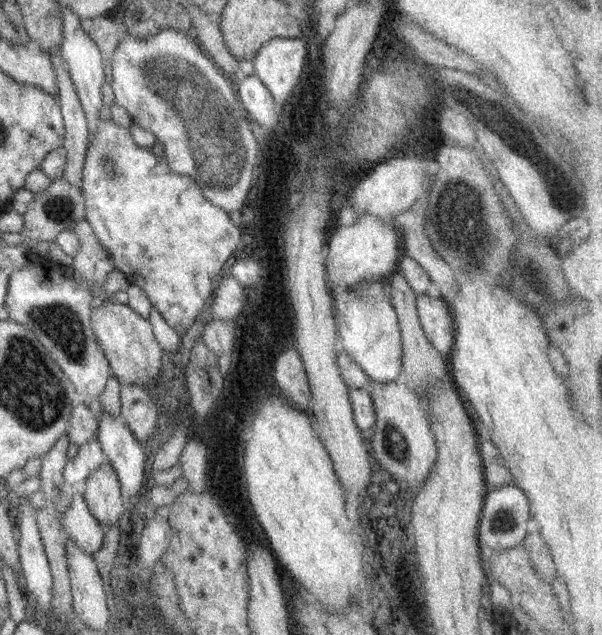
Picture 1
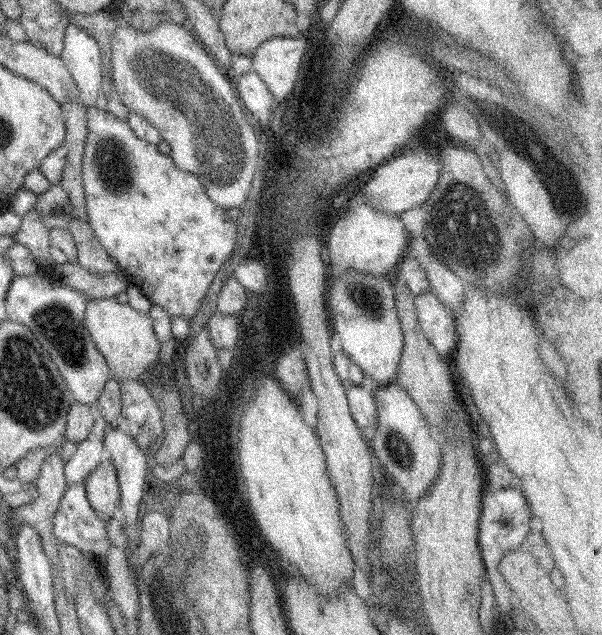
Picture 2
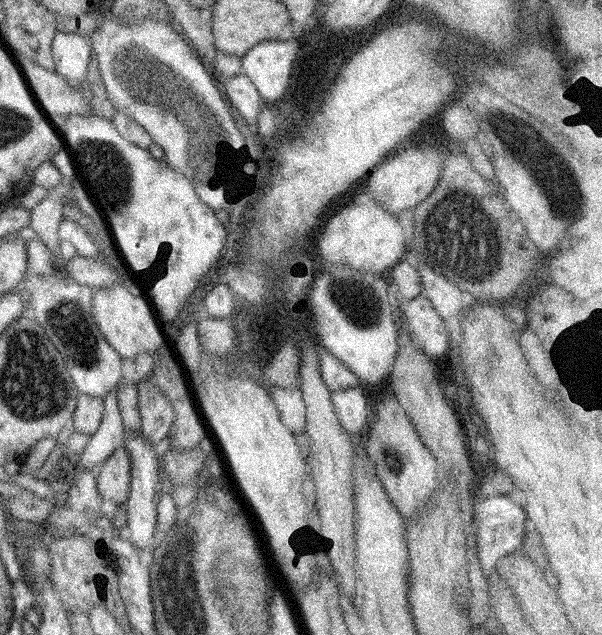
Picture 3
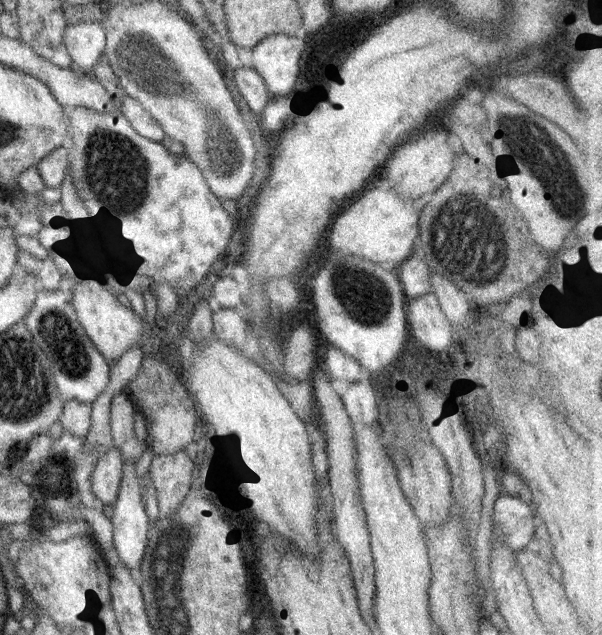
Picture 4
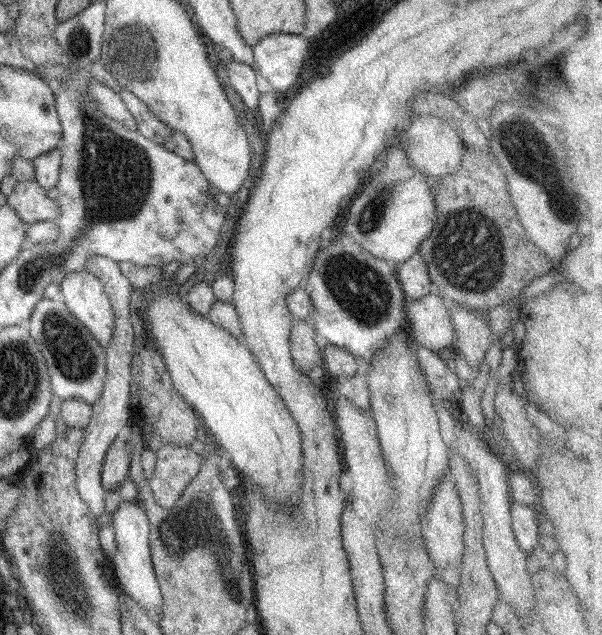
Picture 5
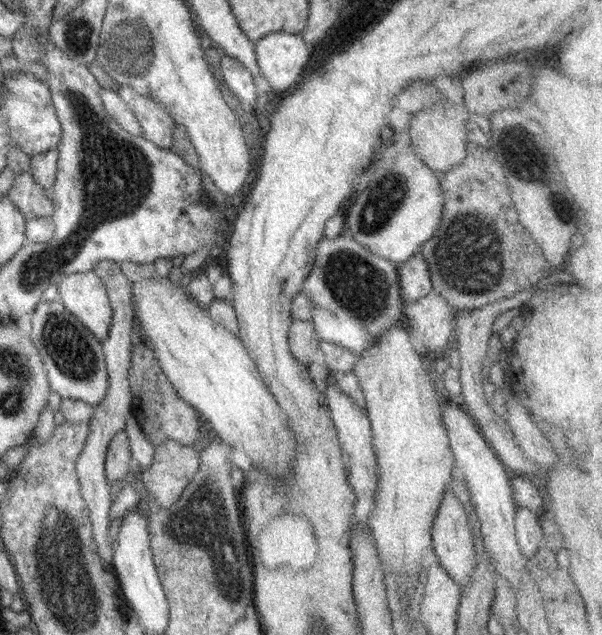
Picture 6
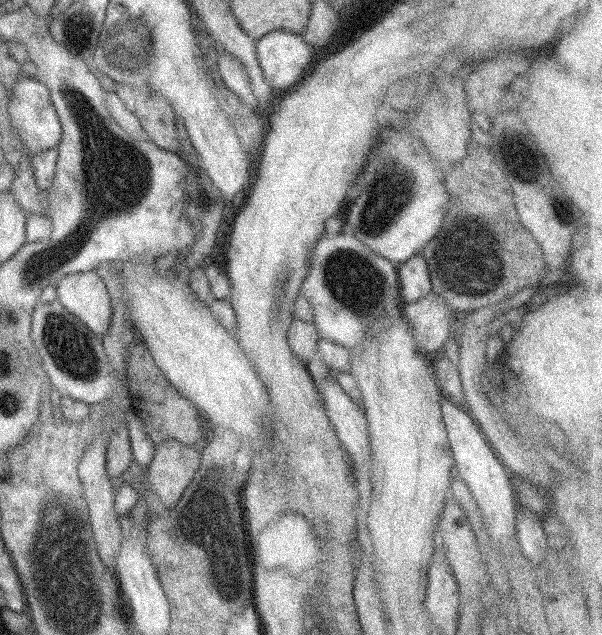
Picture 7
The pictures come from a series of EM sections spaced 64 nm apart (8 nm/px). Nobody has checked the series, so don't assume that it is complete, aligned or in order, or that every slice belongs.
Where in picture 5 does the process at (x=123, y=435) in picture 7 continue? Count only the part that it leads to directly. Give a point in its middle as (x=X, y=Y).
(x=116, y=465)

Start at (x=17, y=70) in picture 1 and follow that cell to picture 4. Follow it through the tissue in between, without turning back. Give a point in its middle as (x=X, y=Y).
(x=72, y=88)

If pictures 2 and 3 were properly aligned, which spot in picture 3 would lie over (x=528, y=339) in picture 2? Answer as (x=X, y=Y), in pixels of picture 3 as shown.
(x=523, y=341)

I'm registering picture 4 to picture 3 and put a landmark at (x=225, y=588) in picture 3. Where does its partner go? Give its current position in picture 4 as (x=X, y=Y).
(x=210, y=596)

